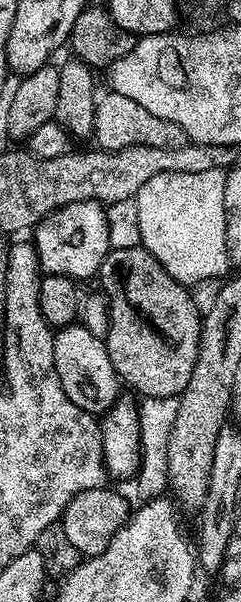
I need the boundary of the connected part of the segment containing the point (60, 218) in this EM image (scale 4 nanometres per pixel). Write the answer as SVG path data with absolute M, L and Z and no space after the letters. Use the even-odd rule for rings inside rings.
M81 201L68 203L39 221L32 230L32 244L43 274L73 277L79 283L93 273L95 276L112 248L110 221L105 212L107 210L99 202Z

